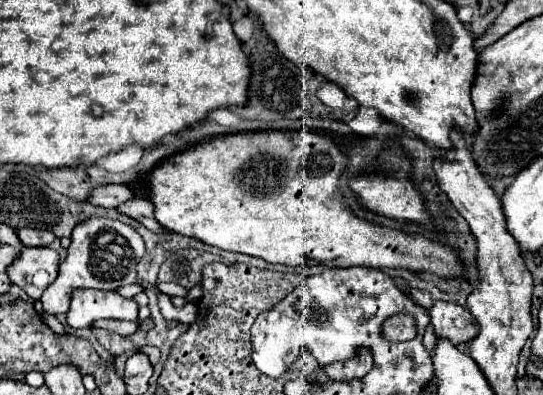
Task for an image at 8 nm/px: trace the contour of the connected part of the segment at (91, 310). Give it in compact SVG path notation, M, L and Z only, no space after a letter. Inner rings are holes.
M74 289L70 309L66 313L70 327L90 327L96 319L138 319L138 303L120 297L114 291Z

